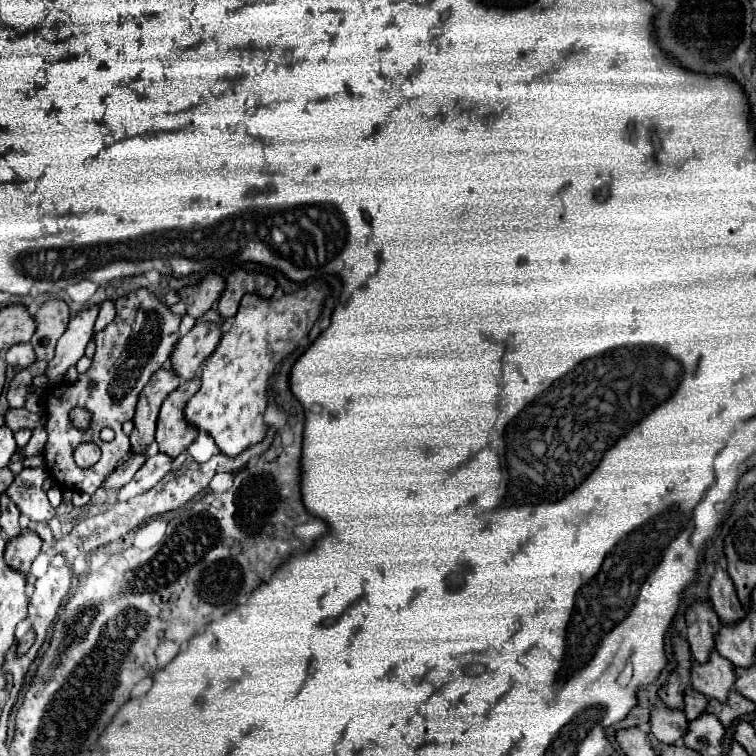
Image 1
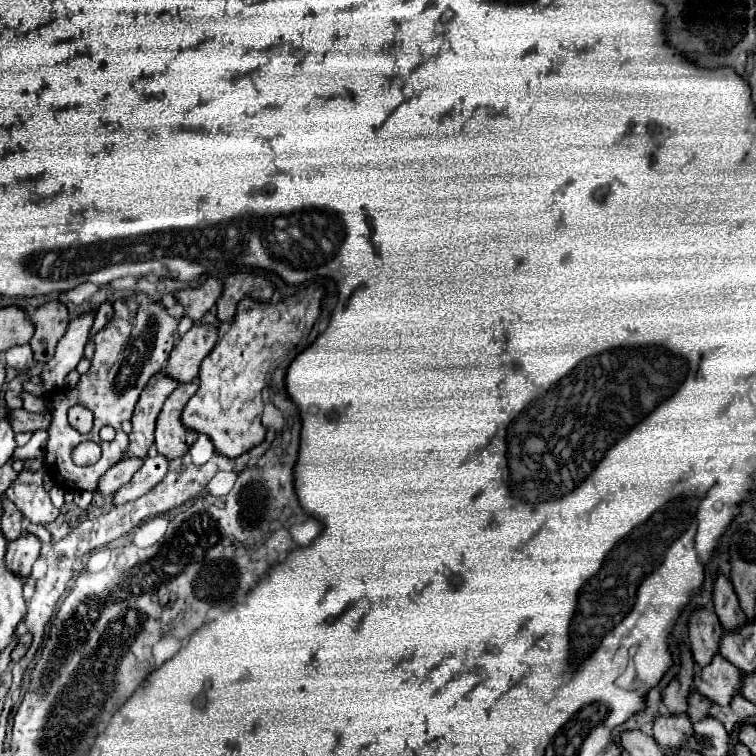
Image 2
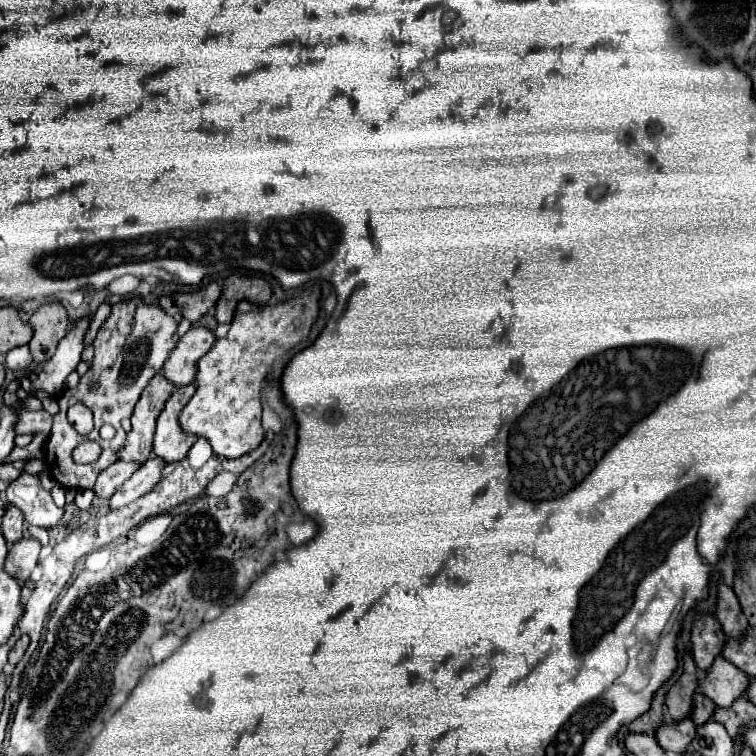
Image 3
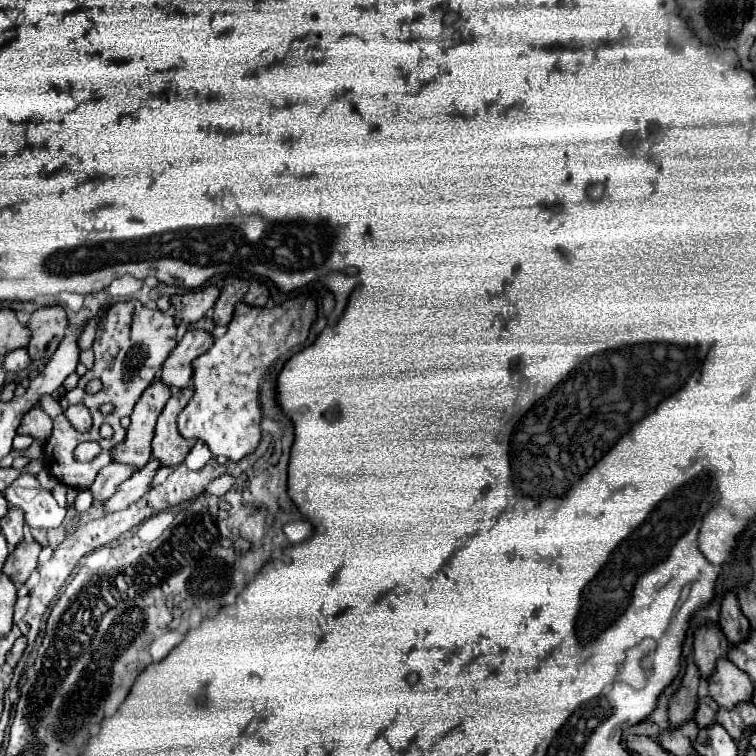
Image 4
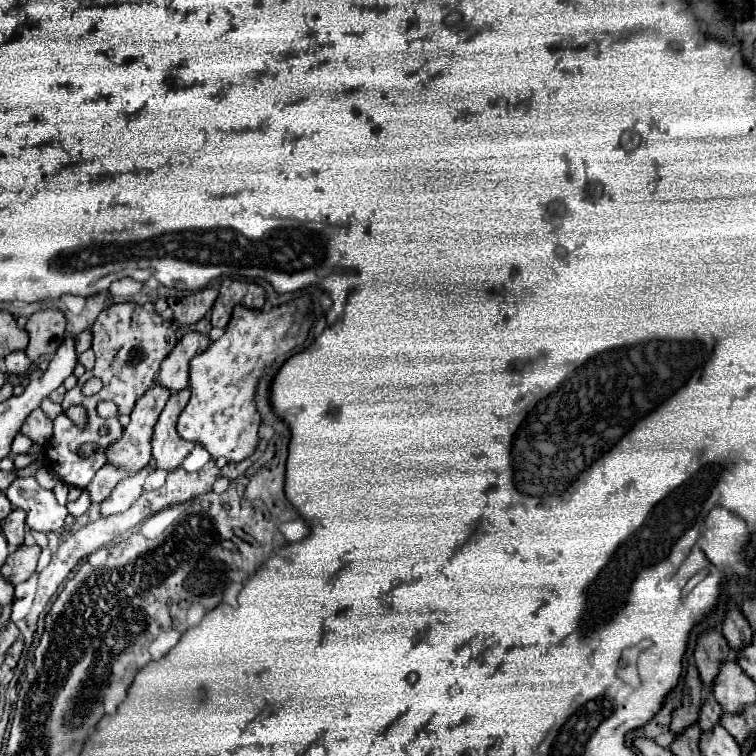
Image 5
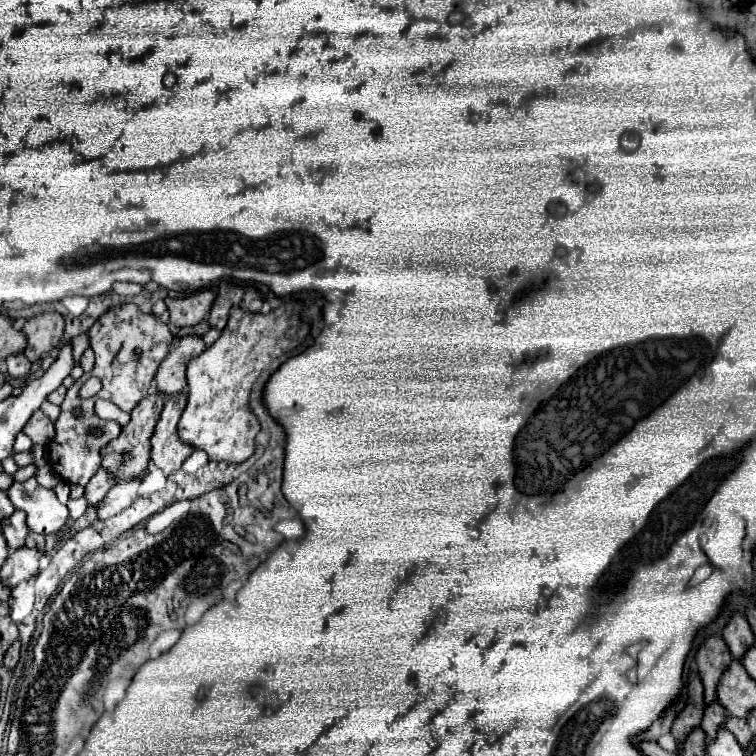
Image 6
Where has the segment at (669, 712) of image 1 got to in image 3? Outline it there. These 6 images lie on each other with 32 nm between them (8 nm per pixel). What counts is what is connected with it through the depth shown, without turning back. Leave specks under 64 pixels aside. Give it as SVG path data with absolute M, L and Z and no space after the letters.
M682 718L678 722L670 720L670 722L662 722L658 728L656 728L656 740L658 744L668 750L668 752L676 752L676 754L682 754L686 752L686 746L690 744L690 740L694 738L696 730L694 730L694 722L690 718Z

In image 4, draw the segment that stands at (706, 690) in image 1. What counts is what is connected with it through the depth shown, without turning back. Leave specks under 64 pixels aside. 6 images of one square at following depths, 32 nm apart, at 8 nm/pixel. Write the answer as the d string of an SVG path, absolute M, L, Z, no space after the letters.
M720 658L716 662L714 676L706 680L706 686L712 700L716 700L724 710L732 710L738 702L750 700L754 690L752 680L726 658Z

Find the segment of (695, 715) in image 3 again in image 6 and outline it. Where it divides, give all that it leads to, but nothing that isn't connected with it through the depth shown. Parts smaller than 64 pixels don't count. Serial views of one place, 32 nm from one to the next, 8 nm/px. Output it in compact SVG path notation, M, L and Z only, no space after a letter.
M712 702L712 704L708 704L708 706L704 708L700 728L712 738L712 736L716 736L716 730L724 724L724 718L726 718L724 708L722 708L718 702Z

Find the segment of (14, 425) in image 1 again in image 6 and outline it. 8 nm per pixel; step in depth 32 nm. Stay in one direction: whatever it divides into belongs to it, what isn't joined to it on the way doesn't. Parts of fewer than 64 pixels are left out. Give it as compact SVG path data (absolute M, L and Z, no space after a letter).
M36 410L22 432L26 436L30 436L30 440L34 444L46 444L46 442L50 442L54 438L54 424L42 410Z

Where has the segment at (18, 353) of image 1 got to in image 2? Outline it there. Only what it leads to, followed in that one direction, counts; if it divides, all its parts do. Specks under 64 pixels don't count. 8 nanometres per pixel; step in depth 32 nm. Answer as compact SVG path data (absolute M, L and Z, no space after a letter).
M22 344L22 346L14 346L6 352L6 364L16 368L16 370L26 370L34 364L34 354L32 354L32 348L28 344Z

